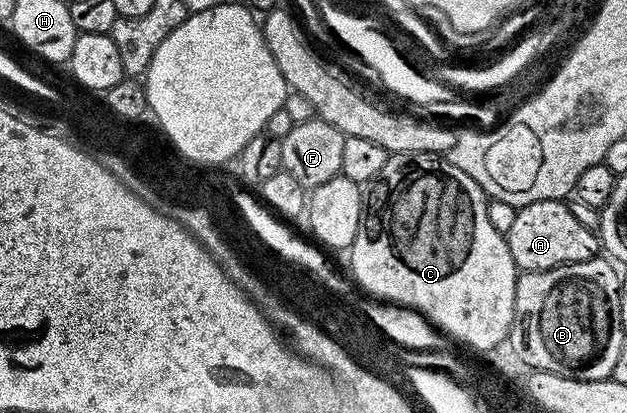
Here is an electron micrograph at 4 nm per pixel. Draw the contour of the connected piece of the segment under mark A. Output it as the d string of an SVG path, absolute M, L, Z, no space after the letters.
M557 198L518 207L517 217L505 237L516 267L523 272L577 264L596 257L601 250L596 231L585 228L585 224L573 216L570 205Z

